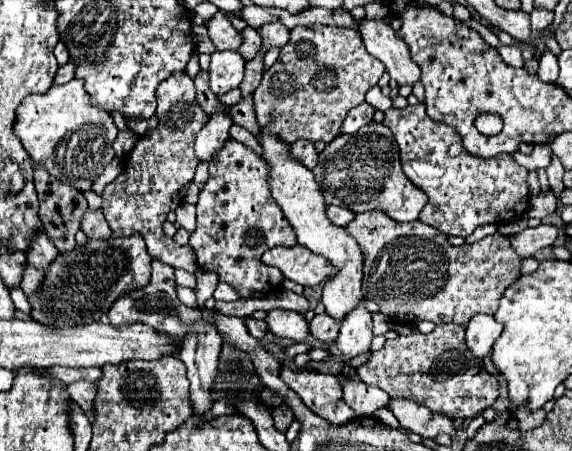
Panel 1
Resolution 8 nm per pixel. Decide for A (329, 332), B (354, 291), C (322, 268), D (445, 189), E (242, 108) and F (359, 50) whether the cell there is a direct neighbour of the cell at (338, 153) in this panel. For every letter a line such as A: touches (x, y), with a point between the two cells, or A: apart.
A: apart
B: touches (320, 188)
C: apart
D: touches (403, 171)
E: apart
F: touches (333, 139)

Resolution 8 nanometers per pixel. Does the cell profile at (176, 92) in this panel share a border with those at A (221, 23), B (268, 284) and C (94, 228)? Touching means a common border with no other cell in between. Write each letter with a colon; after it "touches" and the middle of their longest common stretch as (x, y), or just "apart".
A: apart
B: touches (195, 255)
C: touches (106, 221)

